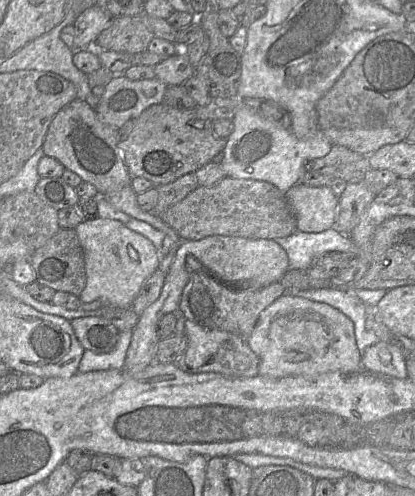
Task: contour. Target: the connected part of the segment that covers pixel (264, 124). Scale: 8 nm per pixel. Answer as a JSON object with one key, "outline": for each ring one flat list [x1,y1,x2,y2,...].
{"outline":[[243,103,234,106,233,110,233,132,216,160,227,177,266,181,285,193,299,183,308,161,326,156,333,147,318,126,311,135,299,139,280,122,262,117]]}

